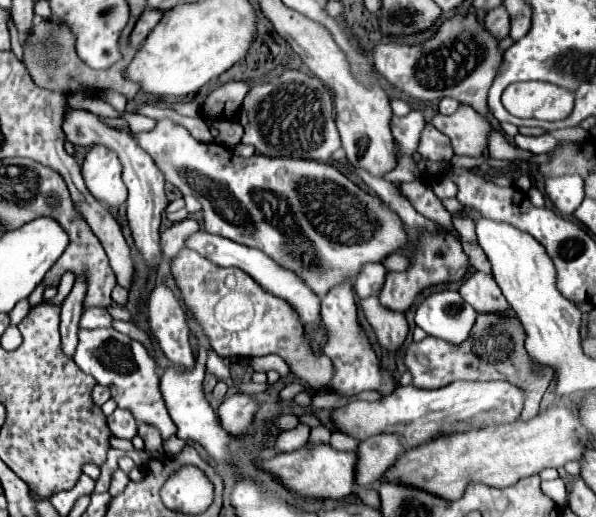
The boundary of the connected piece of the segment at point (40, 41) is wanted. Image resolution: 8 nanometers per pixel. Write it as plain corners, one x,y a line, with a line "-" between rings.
35,18
33,32
25,38
23,48
25,48
25,66
29,68
29,74
33,76
33,80
43,88
57,90
57,92
79,90
85,94
97,94
97,90
113,88
113,90
125,94
127,100
133,100
137,96
137,92
141,90
141,86
137,82
133,82
125,76
121,62
117,62
117,66
115,68
111,66
109,70
91,70
87,64
81,64
81,60
77,58
77,52
75,52
75,36
59,22
45,22
41,18

